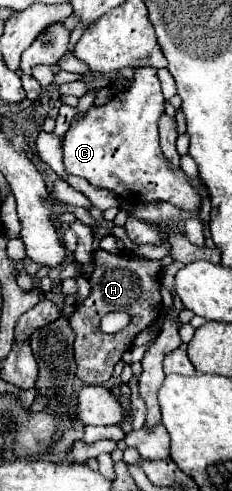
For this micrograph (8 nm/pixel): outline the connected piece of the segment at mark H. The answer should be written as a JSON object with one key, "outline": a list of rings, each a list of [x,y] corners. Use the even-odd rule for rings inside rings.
{"outline":[[[105,250],[95,252],[93,260],[95,268],[89,276],[91,294],[85,298],[73,316],[69,318],[69,324],[75,332],[75,362],[77,362],[77,376],[85,384],[105,384],[111,378],[113,366],[121,360],[121,356],[131,348],[135,336],[149,328],[161,314],[161,294],[159,294],[159,262],[137,258],[137,256],[121,256],[111,254]],[[107,312],[127,312],[131,316],[129,326],[117,334],[103,334],[99,332],[99,320]]]}

